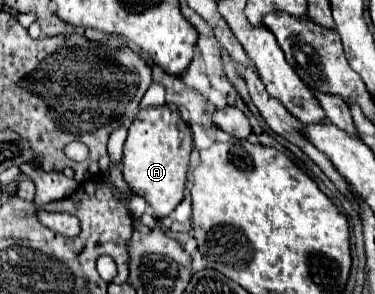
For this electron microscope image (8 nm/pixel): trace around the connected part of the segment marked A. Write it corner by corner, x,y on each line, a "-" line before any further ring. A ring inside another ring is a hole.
167,106
141,110
129,126
123,146
123,178
135,194
145,198
159,220
169,216
183,200
191,150
193,138
189,126

